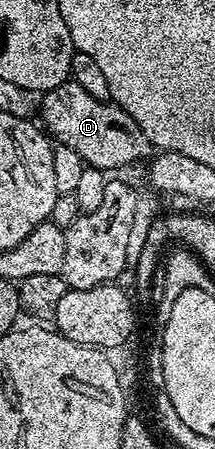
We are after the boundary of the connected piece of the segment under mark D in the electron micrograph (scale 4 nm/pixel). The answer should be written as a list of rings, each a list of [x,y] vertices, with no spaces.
[[[72,79],[41,94],[40,117],[41,113],[45,132],[57,144],[72,147],[72,151],[76,151],[76,155],[80,155],[80,159],[84,159],[91,169],[122,169],[133,161],[145,162],[153,158],[156,152],[148,135],[140,131],[136,119],[132,119],[128,111],[113,103],[92,99],[92,95],[88,95],[88,91],[84,91],[84,87]]]

